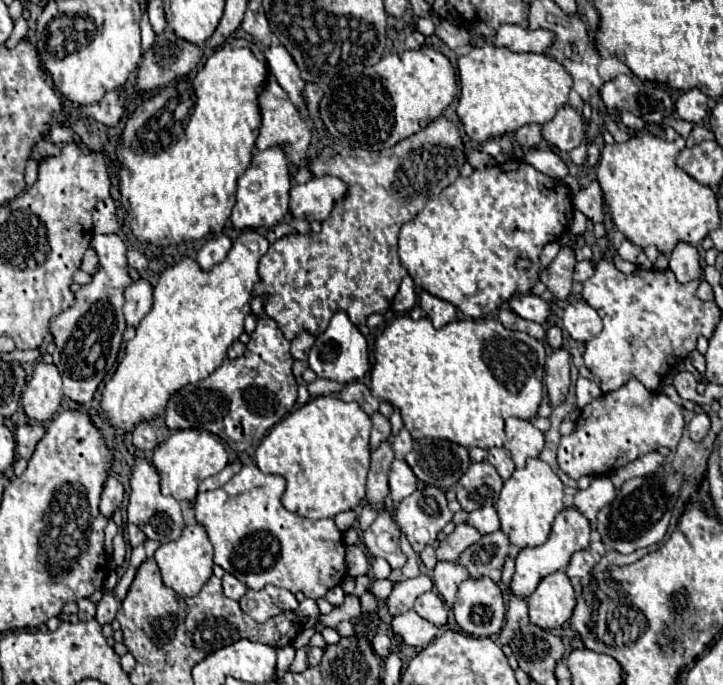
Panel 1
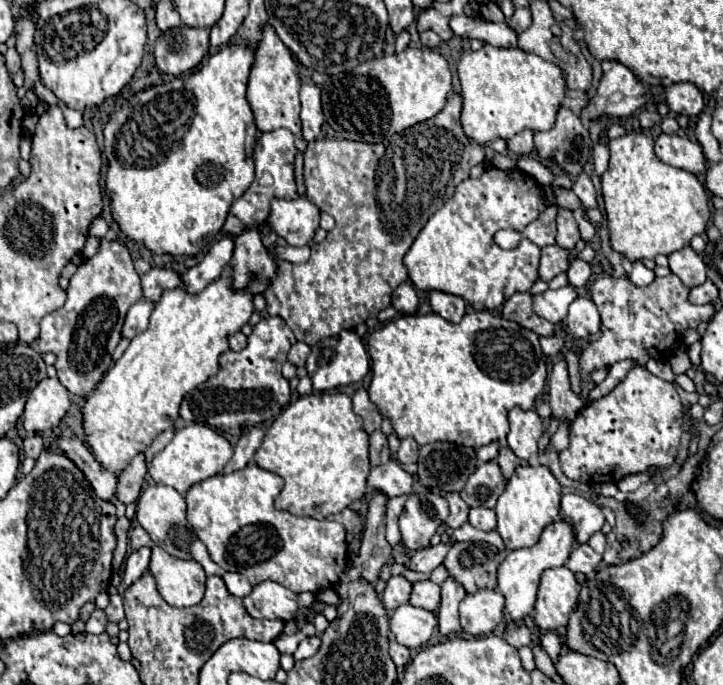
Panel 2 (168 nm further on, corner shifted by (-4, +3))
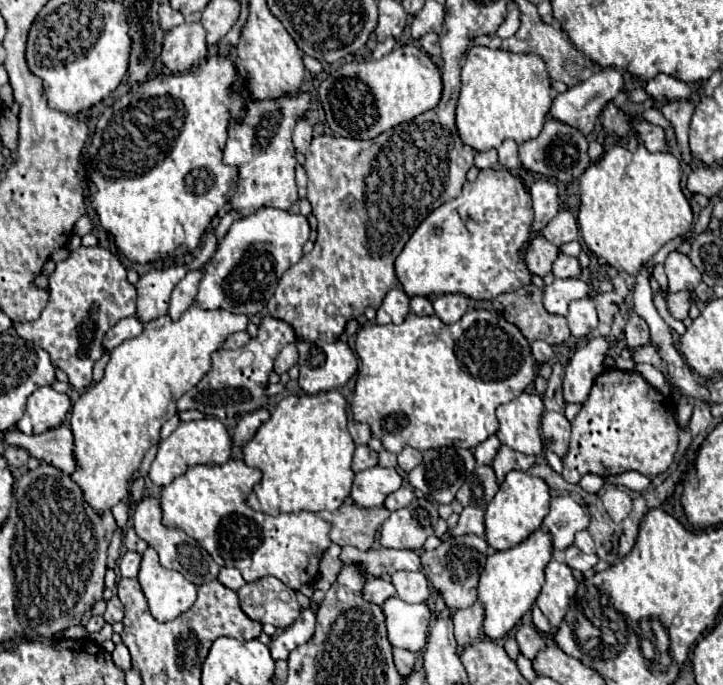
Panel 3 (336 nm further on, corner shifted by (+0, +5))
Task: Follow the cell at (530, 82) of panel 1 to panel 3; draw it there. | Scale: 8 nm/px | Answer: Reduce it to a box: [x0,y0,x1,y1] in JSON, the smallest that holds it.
[455,47,553,151]

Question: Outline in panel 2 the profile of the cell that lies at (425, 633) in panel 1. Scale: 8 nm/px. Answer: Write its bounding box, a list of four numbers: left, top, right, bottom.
[389,603,437,649]

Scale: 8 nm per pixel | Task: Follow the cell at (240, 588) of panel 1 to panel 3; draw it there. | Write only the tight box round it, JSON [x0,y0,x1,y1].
[219,567,245,591]

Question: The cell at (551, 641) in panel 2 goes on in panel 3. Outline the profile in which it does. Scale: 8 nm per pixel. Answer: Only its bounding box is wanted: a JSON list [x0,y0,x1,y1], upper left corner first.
[531,605,551,633]

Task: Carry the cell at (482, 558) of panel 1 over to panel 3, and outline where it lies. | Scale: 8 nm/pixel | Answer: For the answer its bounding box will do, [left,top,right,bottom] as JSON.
[421,535,487,611]

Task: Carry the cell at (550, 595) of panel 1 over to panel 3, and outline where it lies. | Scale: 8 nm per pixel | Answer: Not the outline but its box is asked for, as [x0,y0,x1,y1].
[537,559,577,629]

